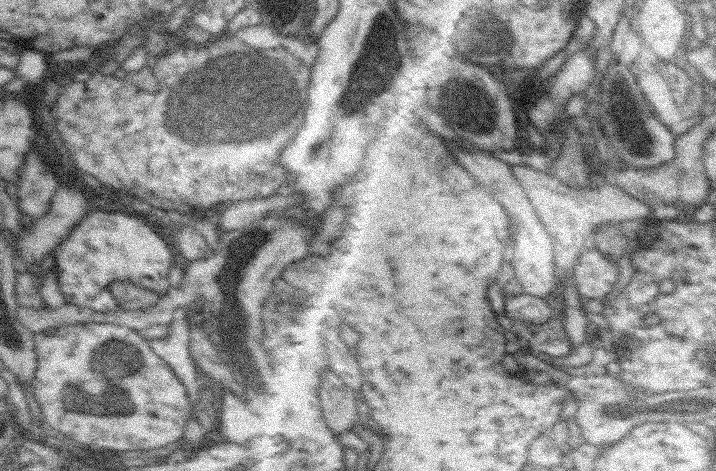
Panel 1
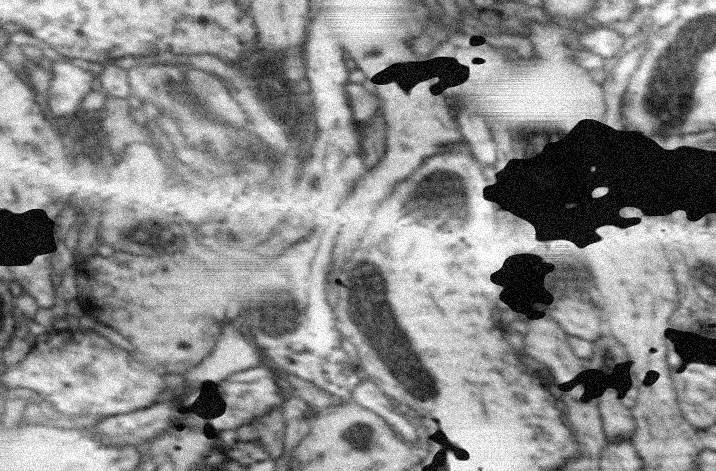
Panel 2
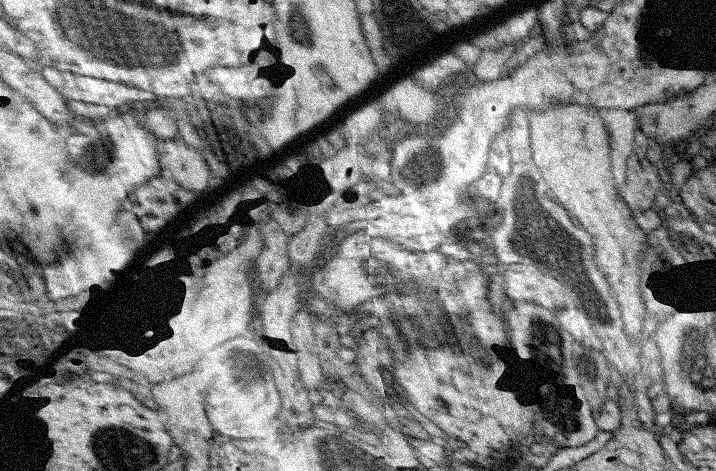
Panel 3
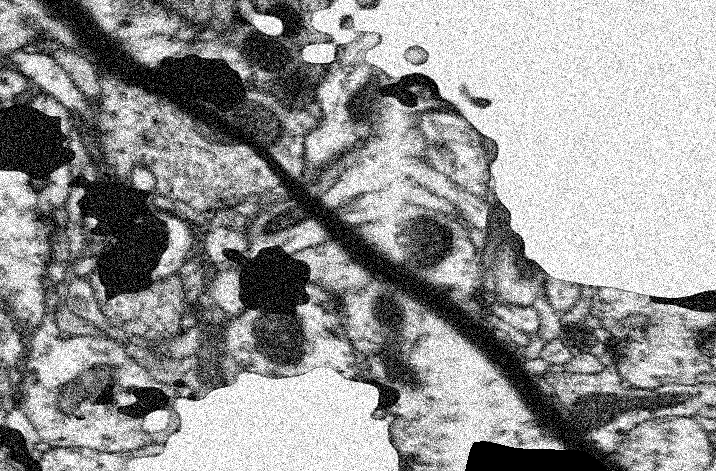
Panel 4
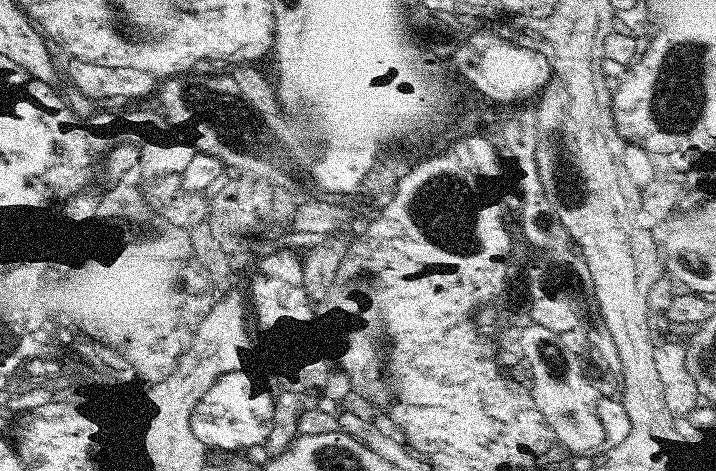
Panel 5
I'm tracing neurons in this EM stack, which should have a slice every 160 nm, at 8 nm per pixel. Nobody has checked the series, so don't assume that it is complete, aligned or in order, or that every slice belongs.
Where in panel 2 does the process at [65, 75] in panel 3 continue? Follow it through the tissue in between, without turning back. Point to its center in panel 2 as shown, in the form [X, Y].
[71, 84]

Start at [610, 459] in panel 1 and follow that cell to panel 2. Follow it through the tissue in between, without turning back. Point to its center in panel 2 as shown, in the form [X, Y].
[713, 465]

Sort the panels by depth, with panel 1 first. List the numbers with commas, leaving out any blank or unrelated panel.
1, 4, 2, 5, 3

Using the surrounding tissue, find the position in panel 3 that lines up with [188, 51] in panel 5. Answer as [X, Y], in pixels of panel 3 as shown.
[178, 61]

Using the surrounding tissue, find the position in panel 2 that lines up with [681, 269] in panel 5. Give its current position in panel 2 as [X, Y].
[707, 295]

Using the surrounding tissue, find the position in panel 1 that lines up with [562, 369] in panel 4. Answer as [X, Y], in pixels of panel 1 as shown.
[574, 368]

